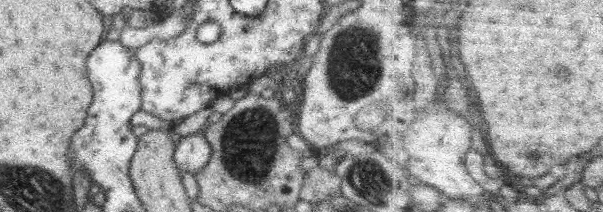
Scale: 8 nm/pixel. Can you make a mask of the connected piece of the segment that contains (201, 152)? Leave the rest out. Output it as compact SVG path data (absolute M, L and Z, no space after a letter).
M195 133L181 138L174 150L175 166L181 171L195 174L211 158L212 148L202 133Z

